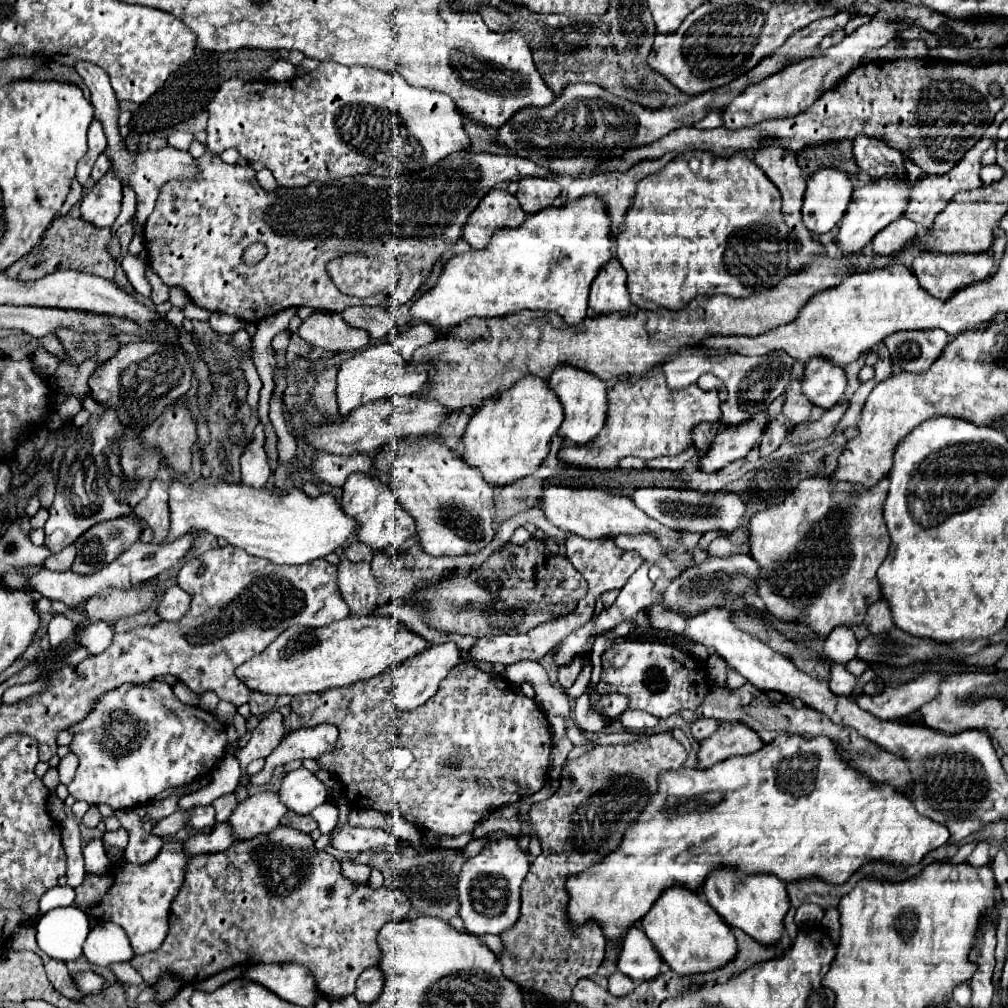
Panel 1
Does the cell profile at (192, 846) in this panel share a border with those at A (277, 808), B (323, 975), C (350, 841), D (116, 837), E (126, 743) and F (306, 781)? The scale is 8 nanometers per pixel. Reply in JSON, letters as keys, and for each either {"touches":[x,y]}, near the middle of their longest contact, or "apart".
{"A":{"touches":[232,829]},"B":{"touches":[215,851]},"C":"apart","D":"apart","E":"apart","F":"apart"}

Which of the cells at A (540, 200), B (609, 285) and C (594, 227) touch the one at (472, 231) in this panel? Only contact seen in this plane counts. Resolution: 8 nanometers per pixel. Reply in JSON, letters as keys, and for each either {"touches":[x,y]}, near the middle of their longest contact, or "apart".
{"A":{"touches":[520,205]},"B":"apart","C":{"touches":[497,229]}}

